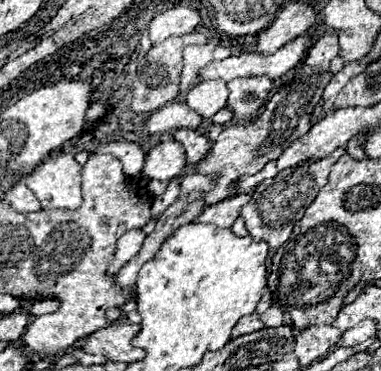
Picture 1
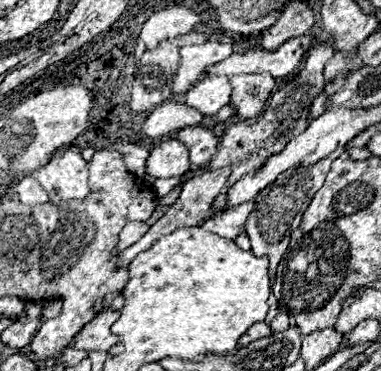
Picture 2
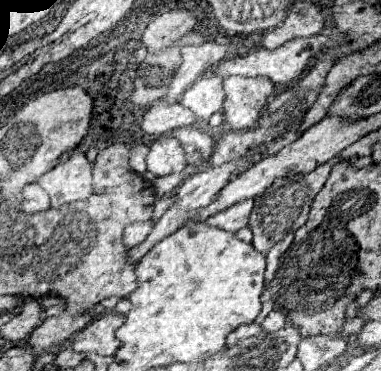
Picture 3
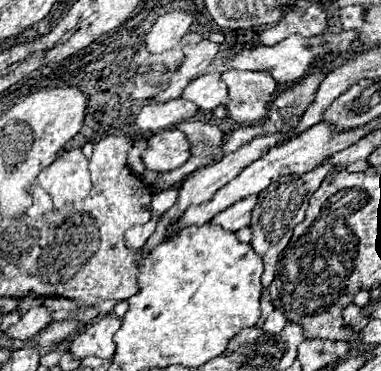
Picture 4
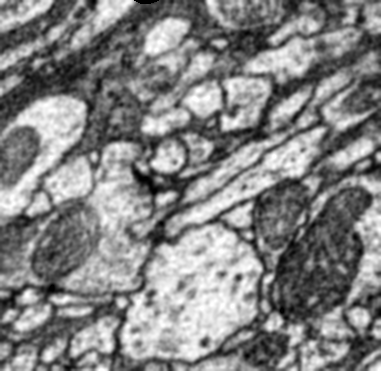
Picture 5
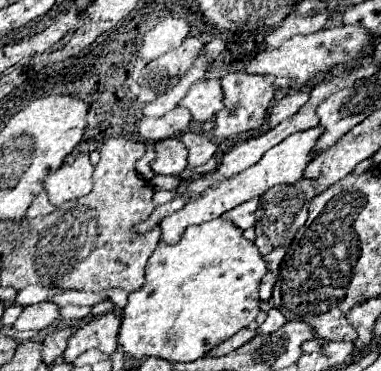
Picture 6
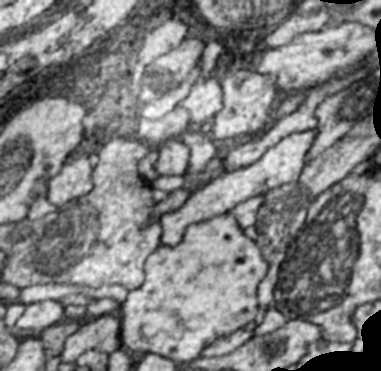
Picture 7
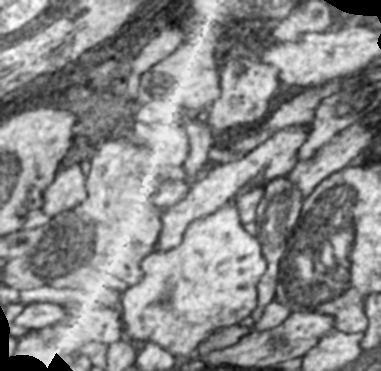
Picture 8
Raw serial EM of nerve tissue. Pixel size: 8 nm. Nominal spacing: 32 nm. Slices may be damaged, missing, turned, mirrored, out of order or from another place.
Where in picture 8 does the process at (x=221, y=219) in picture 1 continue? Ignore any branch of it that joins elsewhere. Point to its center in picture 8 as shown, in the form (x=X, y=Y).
(x=251, y=201)

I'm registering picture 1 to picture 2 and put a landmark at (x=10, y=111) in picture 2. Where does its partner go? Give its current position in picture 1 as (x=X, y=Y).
(x=0, y=114)

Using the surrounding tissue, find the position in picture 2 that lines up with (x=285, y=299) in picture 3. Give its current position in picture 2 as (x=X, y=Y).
(x=288, y=300)

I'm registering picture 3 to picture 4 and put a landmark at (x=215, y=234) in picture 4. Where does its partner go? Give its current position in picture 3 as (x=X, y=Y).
(x=217, y=232)

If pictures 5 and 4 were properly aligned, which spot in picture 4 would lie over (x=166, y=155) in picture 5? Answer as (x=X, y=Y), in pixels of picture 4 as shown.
(x=165, y=149)

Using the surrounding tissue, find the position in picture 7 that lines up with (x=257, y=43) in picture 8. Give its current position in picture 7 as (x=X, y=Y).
(x=254, y=53)

